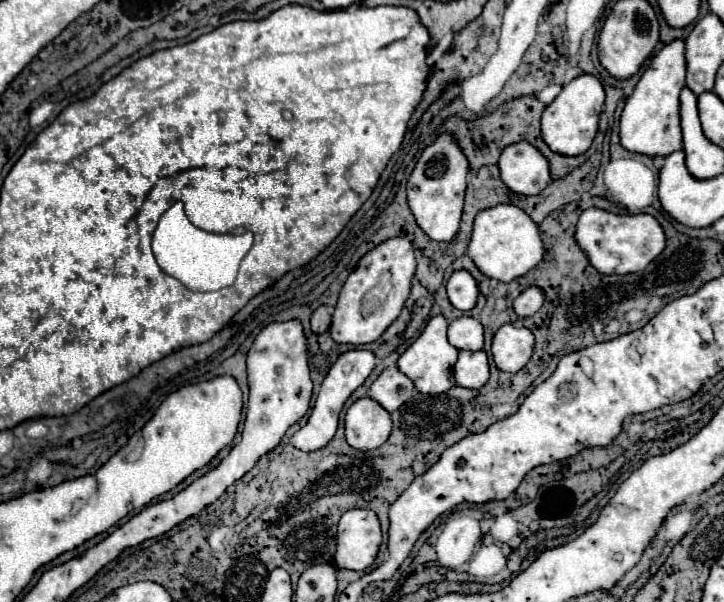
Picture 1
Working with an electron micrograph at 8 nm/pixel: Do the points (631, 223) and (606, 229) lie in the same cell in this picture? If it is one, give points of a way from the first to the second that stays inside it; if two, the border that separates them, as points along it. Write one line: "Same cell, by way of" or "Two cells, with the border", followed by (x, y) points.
Same cell, by way of (625, 227)

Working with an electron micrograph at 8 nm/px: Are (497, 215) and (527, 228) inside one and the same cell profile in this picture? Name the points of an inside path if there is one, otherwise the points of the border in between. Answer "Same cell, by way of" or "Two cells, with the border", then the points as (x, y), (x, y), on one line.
Same cell, by way of (524, 218)

